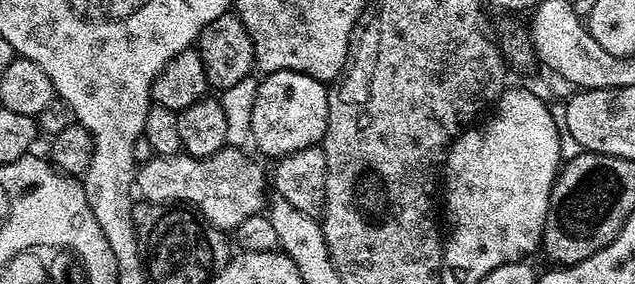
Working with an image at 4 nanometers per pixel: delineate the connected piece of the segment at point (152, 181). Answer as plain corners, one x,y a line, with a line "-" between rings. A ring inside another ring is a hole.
224,148
208,158
195,158
186,152
152,156
138,167
138,197
145,202
186,204
198,211
210,225
218,226
224,232
234,231
241,220
264,213
269,199
268,175
267,178
263,175
262,168
247,152
243,148

